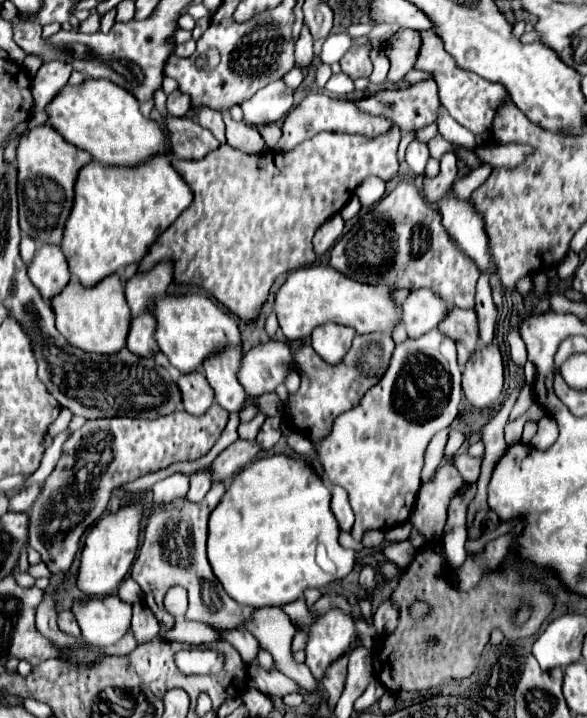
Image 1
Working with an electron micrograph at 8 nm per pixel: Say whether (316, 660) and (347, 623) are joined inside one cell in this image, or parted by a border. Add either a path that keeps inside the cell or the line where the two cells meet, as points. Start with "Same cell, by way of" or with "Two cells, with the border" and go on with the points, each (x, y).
Same cell, by way of (317, 645), (330, 645)

